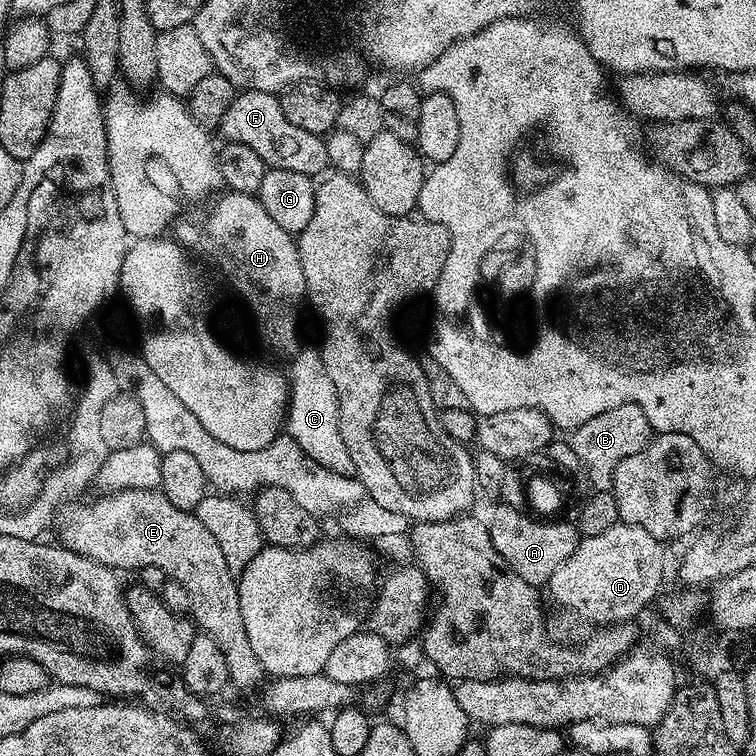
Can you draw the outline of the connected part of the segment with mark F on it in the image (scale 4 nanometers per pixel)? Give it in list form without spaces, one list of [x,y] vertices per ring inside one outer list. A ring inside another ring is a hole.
[[[241,91],[220,120],[218,131],[229,140],[229,145],[248,148],[272,170],[297,172],[316,178],[330,164],[329,147],[324,146],[325,141],[287,120],[286,114],[282,114],[280,96],[270,92]]]

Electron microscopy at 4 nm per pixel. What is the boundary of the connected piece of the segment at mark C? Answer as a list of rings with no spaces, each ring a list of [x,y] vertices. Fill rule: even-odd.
[[[319,347],[303,348],[291,357],[290,403],[286,408],[287,435],[292,436],[302,451],[318,462],[318,466],[326,466],[326,470],[339,476],[355,477],[354,458],[350,458],[350,450],[346,450],[346,442],[342,442],[338,390],[334,390],[334,378],[330,378],[326,372],[326,362],[322,362]]]

